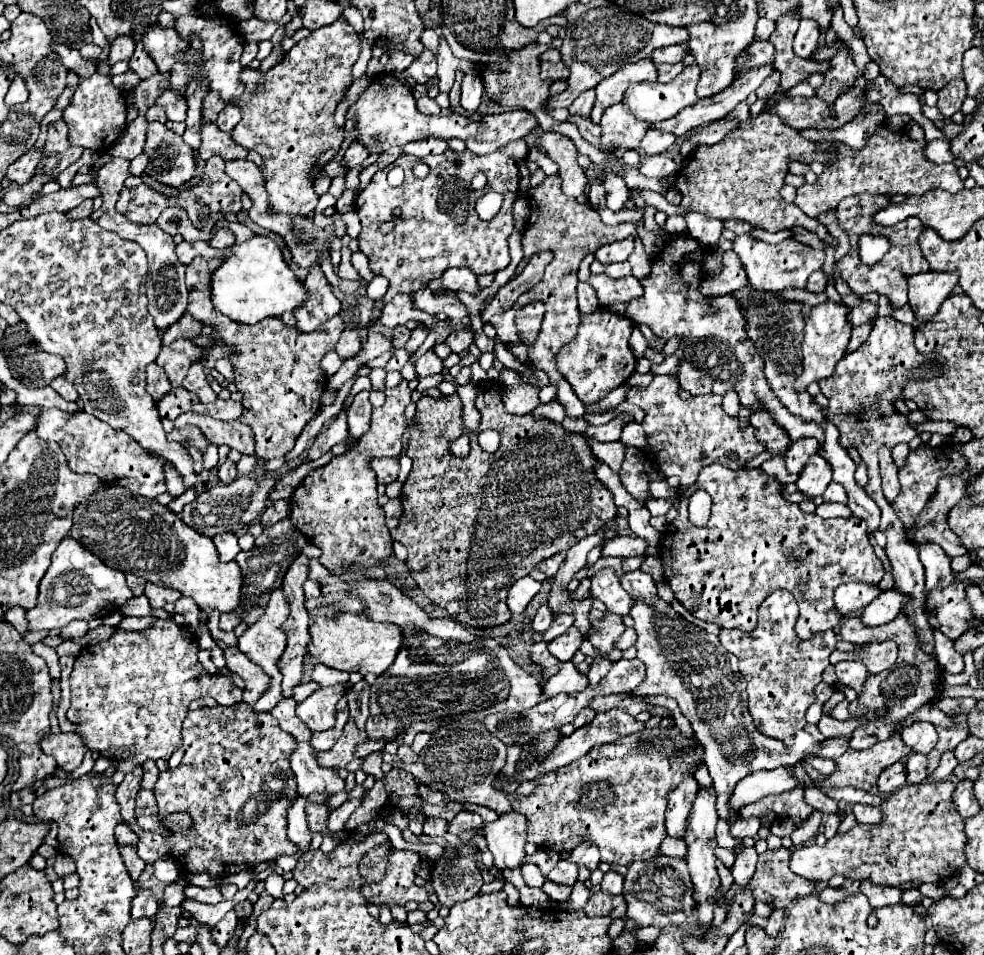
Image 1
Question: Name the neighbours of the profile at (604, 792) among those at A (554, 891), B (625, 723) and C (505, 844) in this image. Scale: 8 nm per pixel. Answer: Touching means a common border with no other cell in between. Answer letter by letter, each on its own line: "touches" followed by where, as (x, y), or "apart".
A: apart
B: touches (600, 744)
C: touches (525, 820)

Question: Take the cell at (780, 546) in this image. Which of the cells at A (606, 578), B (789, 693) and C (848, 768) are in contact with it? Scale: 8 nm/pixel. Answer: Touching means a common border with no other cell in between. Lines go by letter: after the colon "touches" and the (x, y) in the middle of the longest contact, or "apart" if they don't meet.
A: apart
B: touches (795, 621)
C: apart

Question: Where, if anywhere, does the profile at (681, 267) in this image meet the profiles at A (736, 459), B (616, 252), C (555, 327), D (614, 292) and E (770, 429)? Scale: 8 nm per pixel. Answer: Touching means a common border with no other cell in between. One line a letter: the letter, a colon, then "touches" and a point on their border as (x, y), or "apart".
A: touches (706, 393)
B: apart
C: touches (650, 270)
D: touches (637, 296)
E: touches (774, 419)

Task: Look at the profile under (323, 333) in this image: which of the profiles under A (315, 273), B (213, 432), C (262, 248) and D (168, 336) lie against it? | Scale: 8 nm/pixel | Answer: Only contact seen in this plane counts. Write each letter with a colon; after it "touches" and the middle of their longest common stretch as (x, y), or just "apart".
A: touches (317, 327)
B: touches (254, 439)
C: touches (227, 315)
D: touches (195, 318)

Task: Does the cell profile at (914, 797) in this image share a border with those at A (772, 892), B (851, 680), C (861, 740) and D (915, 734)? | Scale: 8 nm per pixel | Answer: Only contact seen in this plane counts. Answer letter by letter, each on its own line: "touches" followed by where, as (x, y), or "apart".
A: touches (798, 874)
B: apart
C: apart
D: apart

